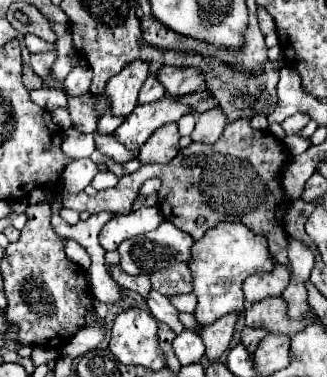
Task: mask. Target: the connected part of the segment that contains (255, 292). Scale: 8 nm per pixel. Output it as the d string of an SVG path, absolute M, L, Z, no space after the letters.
M276 263L274 271L256 273L244 281L244 297L248 303L256 303L256 301L262 301L266 297L280 295L286 289L288 281L290 281L288 269L280 263Z

